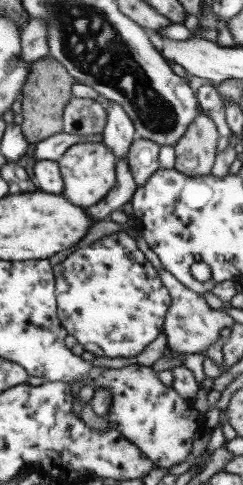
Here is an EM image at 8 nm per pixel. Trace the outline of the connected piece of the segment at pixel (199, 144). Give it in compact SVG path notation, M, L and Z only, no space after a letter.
M205 114L193 118L185 134L173 146L174 168L188 177L210 174L216 156L218 133L213 122Z

